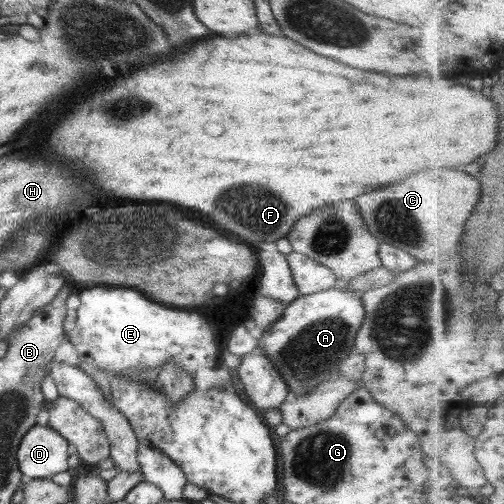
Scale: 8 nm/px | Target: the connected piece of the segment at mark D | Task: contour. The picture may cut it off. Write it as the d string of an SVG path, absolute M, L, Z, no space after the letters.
M37 424L31 426L17 446L16 462L19 473L33 479L49 479L54 474L67 471L70 460L66 452L67 444L68 442L52 428Z

